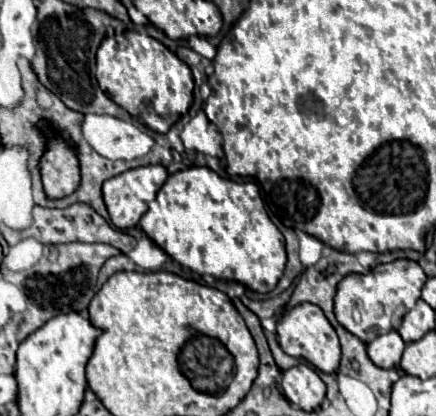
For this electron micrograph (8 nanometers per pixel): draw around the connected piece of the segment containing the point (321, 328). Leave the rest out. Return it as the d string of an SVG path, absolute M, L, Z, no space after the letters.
M298 304L286 312L280 314L280 324L278 324L278 342L282 350L288 356L294 358L304 358L308 364L314 368L322 370L324 374L336 374L340 366L340 342L326 320L324 312L320 308L314 308L314 304Z

